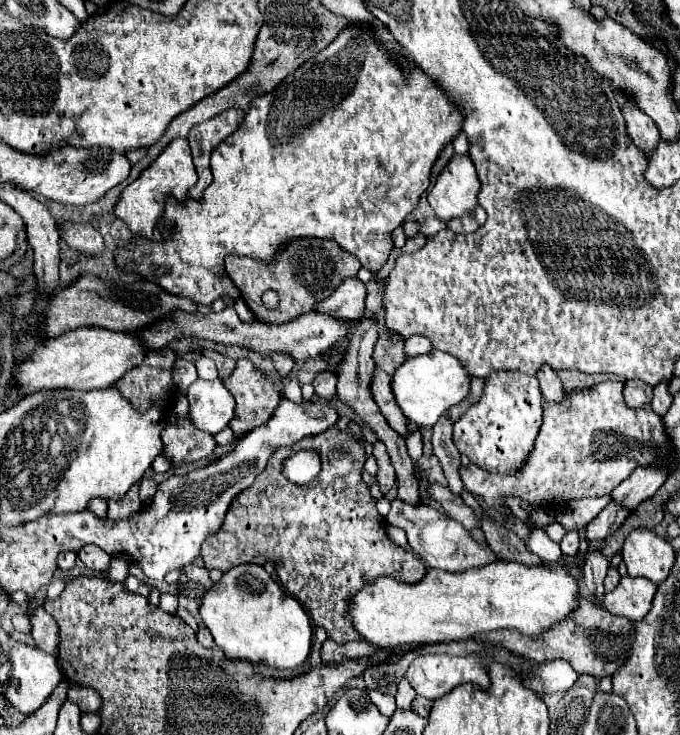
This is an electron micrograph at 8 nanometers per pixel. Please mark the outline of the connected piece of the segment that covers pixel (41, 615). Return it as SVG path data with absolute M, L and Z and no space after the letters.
M36 607L30 621L32 621L32 639L34 639L36 647L42 649L44 653L56 655L58 627L56 627L56 621L52 619L52 615L48 615L44 607Z

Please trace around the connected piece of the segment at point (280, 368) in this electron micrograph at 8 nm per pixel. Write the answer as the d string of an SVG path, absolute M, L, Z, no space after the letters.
M272 357L276 373L280 375L280 379L286 379L290 375L290 371L294 369L294 363L290 363L290 357Z

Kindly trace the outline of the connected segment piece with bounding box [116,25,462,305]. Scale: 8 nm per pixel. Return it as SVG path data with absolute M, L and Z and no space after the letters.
M348 25L338 35L338 39L334 39L322 53L318 53L310 61L306 61L306 65L302 65L302 69L298 69L292 77L286 77L286 81L282 81L282 85L278 85L278 89L274 89L274 93L266 93L262 97L256 97L250 103L250 111L246 113L244 125L236 133L232 133L226 141L222 141L212 153L212 175L214 175L214 181L206 189L202 201L186 199L186 203L180 205L174 199L168 199L166 213L164 213L164 223L160 223L160 229L166 235L166 241L164 243L152 243L148 239L134 237L134 241L132 241L132 245L128 249L118 249L116 251L116 263L124 271L136 271L142 277L158 283L160 287L164 287L172 295L180 295L180 297L192 299L196 305L210 305L214 299L218 299L224 293L234 297L234 299L240 295L238 287L224 275L224 257L226 255L230 255L230 253L248 255L248 257L262 259L262 261L270 263L272 257L274 257L272 253L276 253L282 247L282 243L286 243L286 239L294 239L294 237L332 239L344 251L356 255L358 261L366 269L380 271L384 267L384 263L388 261L390 251L394 249L392 239L390 239L392 231L398 225L402 225L406 215L412 213L414 207L418 205L420 195L430 185L430 169L432 169L438 153L442 151L442 147L448 141L454 139L454 135L460 133L460 123L462 123L460 111L438 89L438 85L434 85L430 81L430 77L426 77L420 69L414 69L408 75L408 79L406 79L402 75L402 71L398 69L398 65L386 53L382 53L382 49L376 47L368 25Z

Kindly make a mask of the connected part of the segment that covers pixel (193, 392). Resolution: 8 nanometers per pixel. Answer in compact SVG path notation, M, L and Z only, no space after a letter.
M220 379L216 381L194 381L188 387L188 403L192 421L206 433L220 433L234 417L236 401Z

